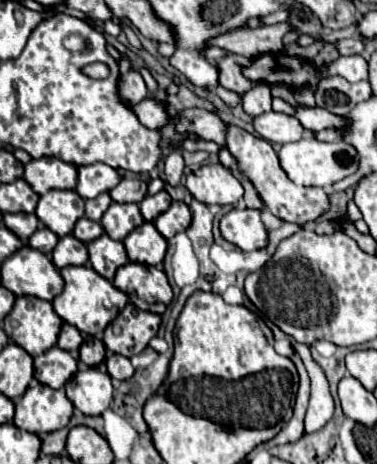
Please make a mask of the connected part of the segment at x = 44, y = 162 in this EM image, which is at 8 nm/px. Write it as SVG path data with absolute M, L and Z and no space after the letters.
M39 158L31 160L25 166L23 176L37 194L45 194L47 190L63 188L73 190L77 184L77 166L67 164L59 158Z

